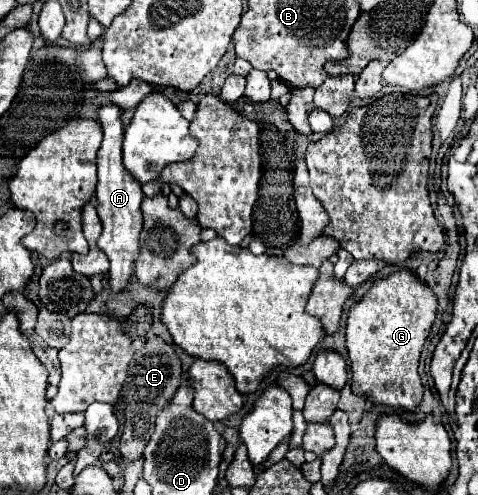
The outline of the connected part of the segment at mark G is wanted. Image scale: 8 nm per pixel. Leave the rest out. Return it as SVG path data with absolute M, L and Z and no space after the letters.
M402 268L384 278L376 278L370 290L348 310L346 348L352 370L352 390L370 396L378 404L416 410L422 402L422 382L418 362L436 318L438 300L432 288L414 270Z

